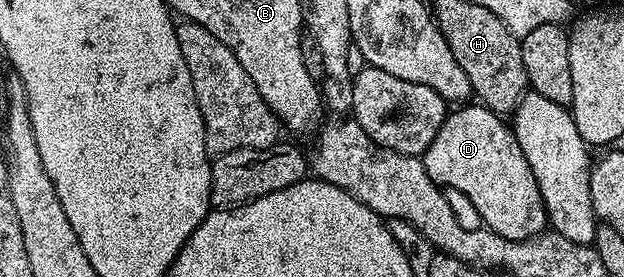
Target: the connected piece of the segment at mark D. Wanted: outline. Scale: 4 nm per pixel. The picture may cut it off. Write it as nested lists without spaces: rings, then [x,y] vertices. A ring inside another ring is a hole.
[[[465,104],[454,110],[457,111],[446,117],[435,140],[425,149],[427,176],[437,186],[458,190],[485,221],[482,223],[507,240],[527,240],[546,233],[543,196],[512,125],[480,104]]]

